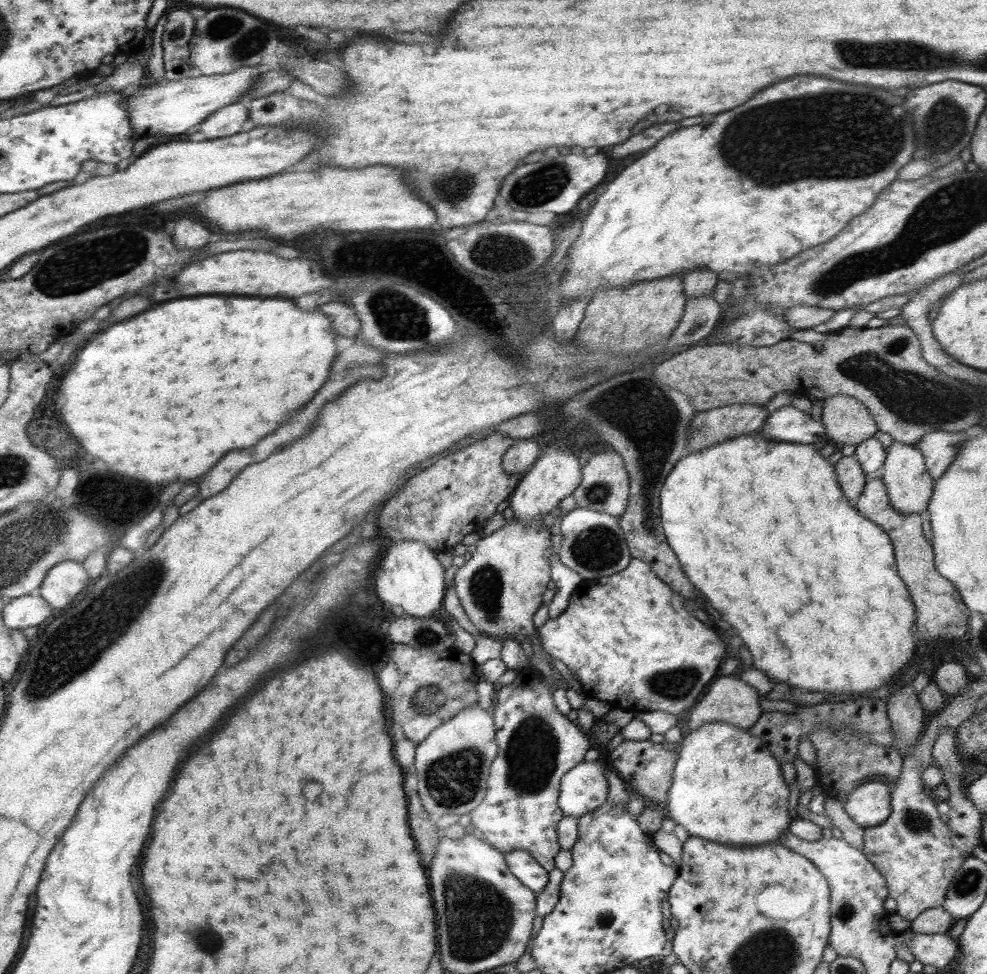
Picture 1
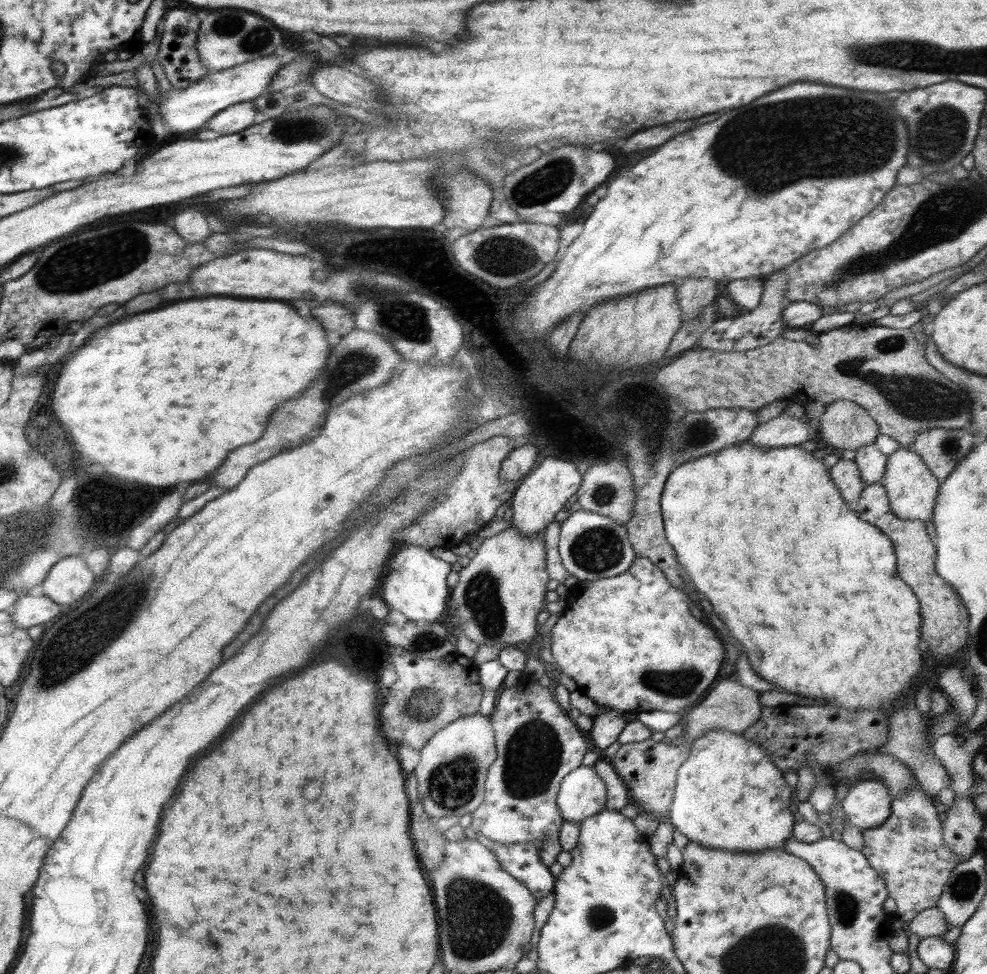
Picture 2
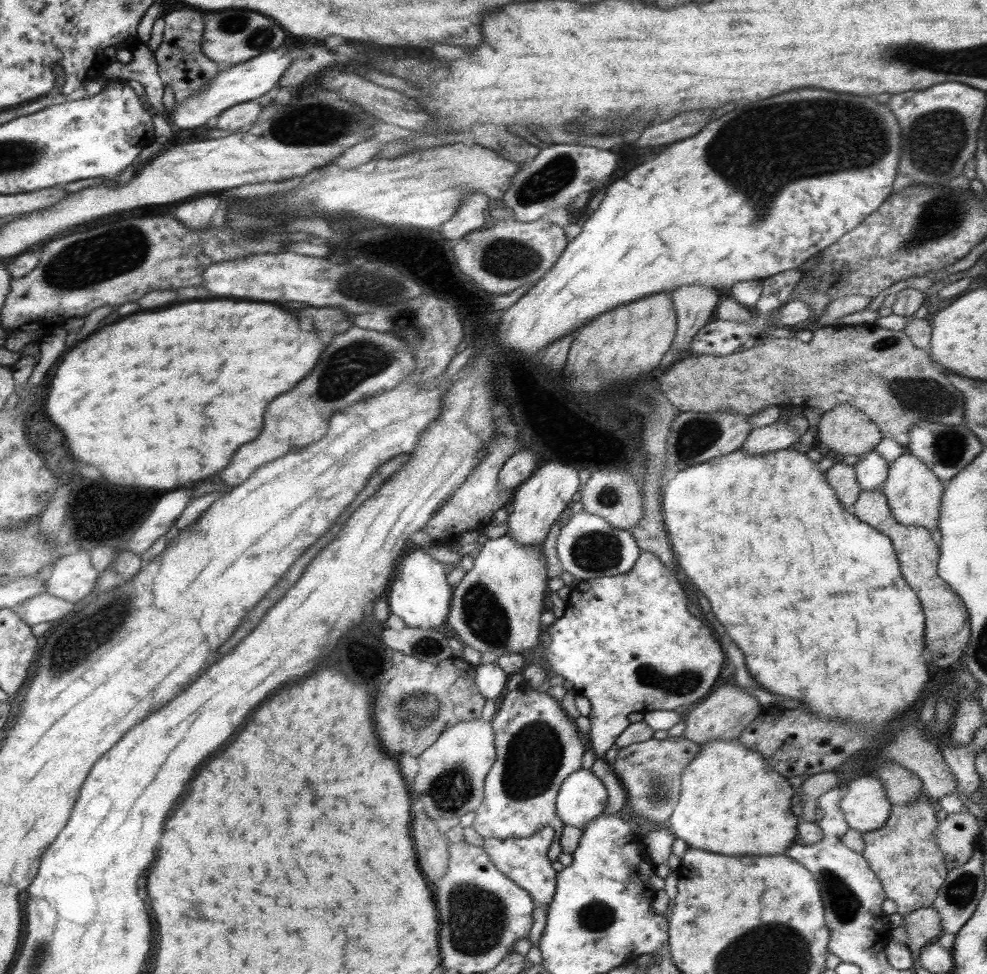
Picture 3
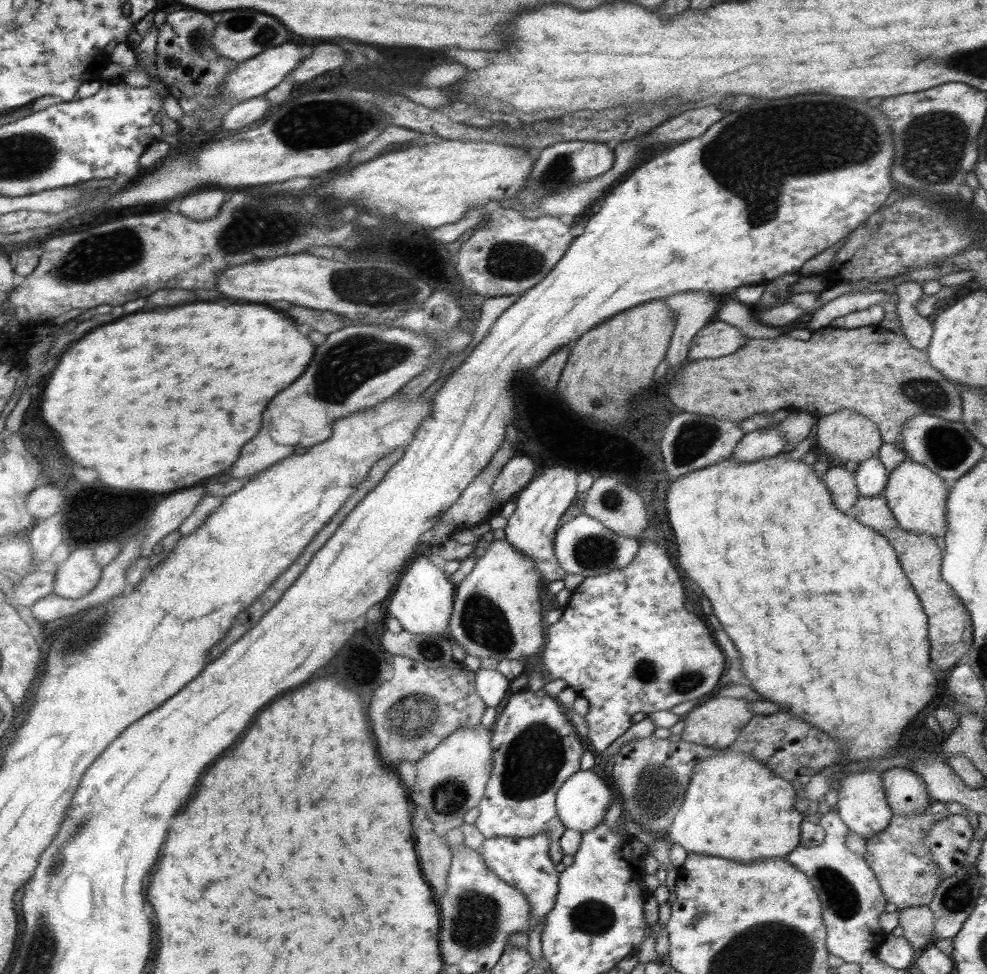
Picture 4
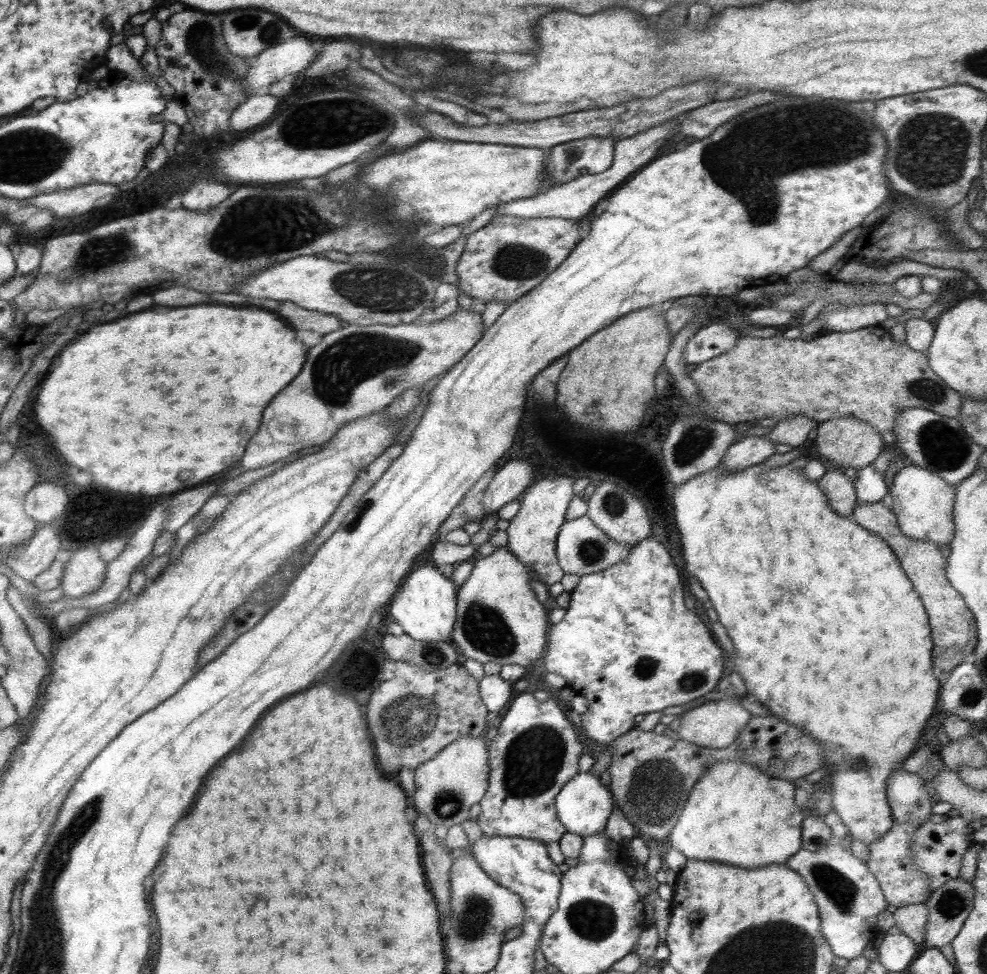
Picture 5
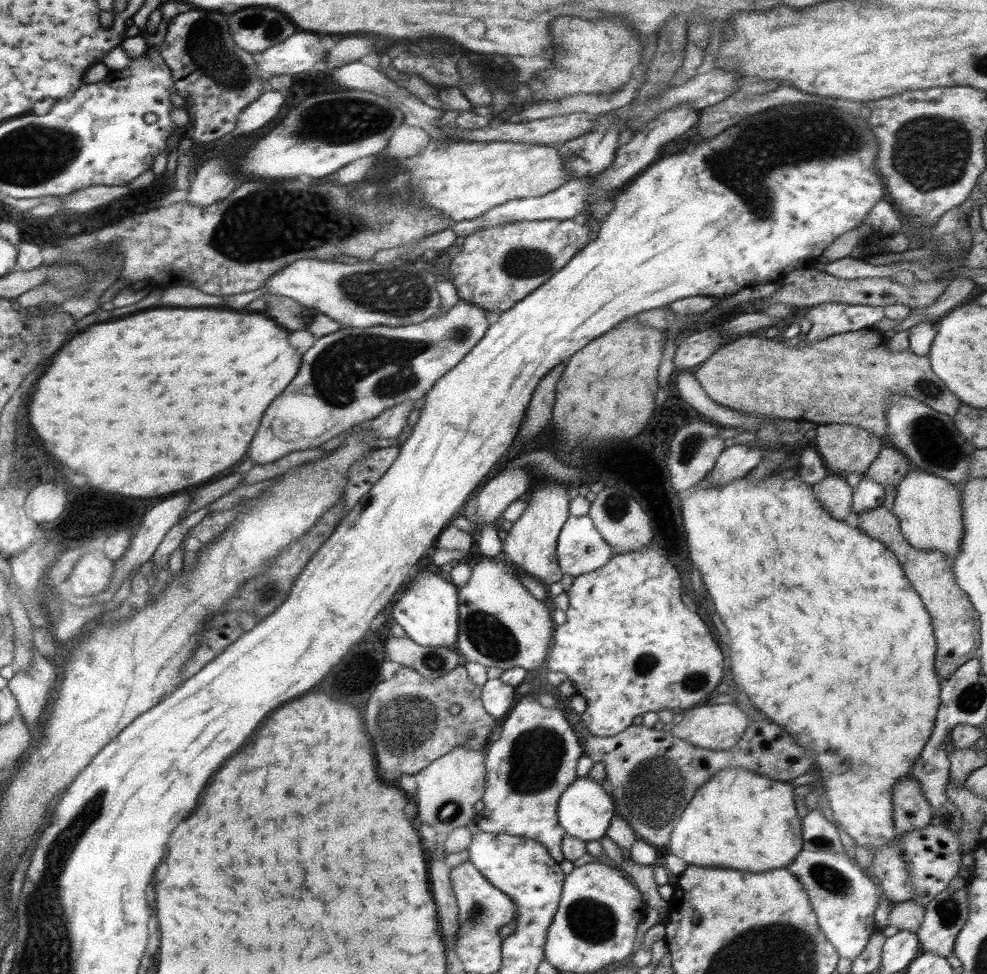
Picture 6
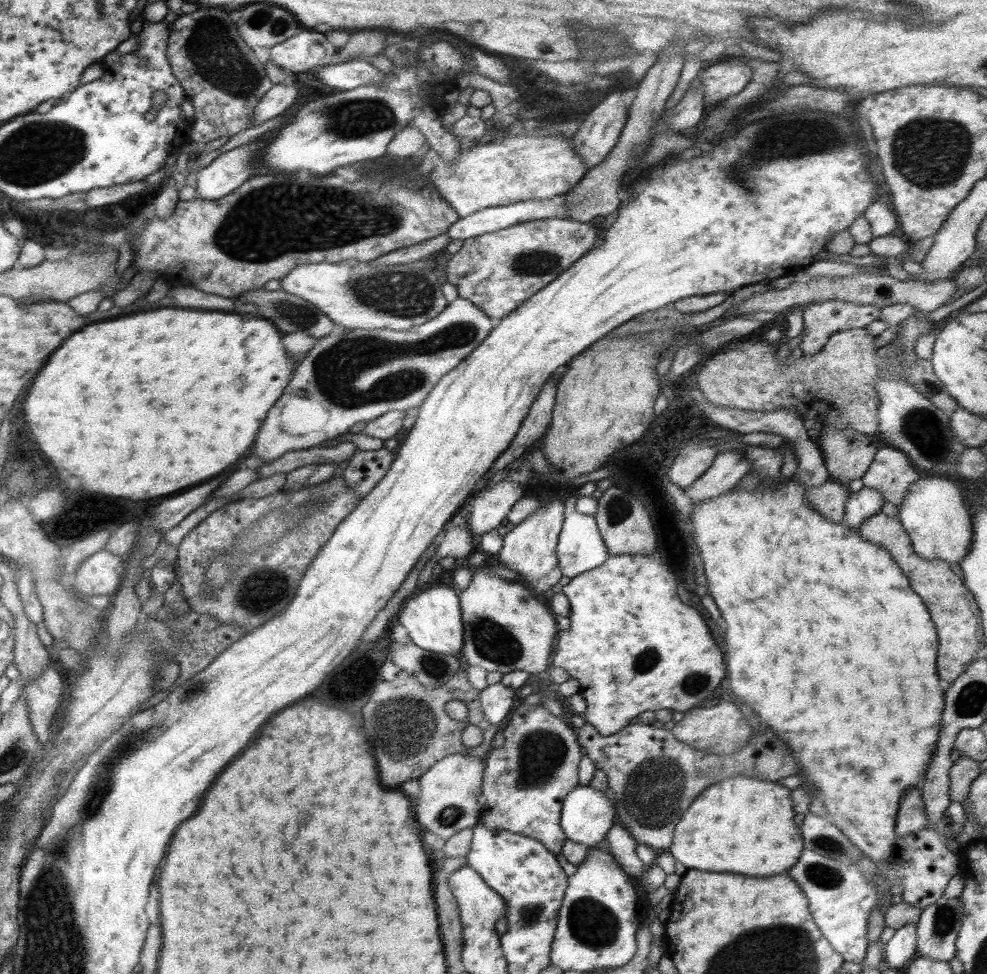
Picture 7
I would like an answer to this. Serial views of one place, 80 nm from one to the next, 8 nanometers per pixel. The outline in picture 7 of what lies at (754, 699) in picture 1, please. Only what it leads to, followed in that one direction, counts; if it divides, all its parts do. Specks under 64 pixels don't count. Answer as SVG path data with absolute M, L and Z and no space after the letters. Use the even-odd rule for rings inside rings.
M730 698L730 702L723 700L711 708L695 707L686 711L684 719L677 722L671 731L676 740L696 750L720 755L732 754L740 750L745 744L748 744L751 734L753 734L752 728L746 724L746 720L738 708L738 703L732 698Z

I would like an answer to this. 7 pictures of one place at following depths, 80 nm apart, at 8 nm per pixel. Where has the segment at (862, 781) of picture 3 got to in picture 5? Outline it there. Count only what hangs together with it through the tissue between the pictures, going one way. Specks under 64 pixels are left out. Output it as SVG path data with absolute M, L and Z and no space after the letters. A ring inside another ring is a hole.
M760 463L740 471L732 471L718 466L684 484L674 485L673 494L675 519L681 542L684 544L688 570L702 582L702 588L708 592L718 612L718 620L726 626L728 636L734 640L734 648L740 652L736 654L736 664L750 668L736 670L744 678L749 696L756 696L756 700L768 709L768 714L772 713L772 716L797 726L817 740L823 748L823 758L827 766L838 766L842 770L862 764L866 768L876 770L868 772L868 786L834 786L832 782L830 793L832 808L846 825L849 836L866 845L872 845L891 829L895 821L886 794L888 777L896 769L900 769L901 764L916 750L920 736L924 734L926 724L936 708L938 690L941 689L940 682L932 674L934 644L930 638L928 614L912 582L900 567L898 557L878 535L862 528L852 518L836 514L829 505L827 496L817 487L816 481L808 480L800 467L793 468L789 464L772 467Z

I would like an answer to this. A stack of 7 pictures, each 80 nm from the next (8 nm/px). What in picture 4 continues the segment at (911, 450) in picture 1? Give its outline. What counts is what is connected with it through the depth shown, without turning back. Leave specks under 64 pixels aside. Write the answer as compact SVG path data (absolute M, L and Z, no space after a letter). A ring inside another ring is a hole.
M906 457L892 473L882 492L900 528L916 534L944 537L947 531L946 505L949 488L933 470Z

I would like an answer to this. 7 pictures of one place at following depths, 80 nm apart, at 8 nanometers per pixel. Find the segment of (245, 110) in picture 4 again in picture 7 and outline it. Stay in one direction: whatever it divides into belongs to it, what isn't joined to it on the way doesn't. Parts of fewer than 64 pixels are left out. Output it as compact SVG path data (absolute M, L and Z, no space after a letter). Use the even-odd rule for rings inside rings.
M273 84L252 112L252 125L250 126L260 126L283 112L289 111L292 105L300 99L298 93L296 84Z

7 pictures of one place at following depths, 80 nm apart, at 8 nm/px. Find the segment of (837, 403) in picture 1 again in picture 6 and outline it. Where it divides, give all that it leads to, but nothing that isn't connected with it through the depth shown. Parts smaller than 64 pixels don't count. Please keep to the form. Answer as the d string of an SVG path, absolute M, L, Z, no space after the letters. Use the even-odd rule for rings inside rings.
M832 422L817 425L816 429L816 448L818 454L826 462L825 467L832 470L835 475L841 475L842 477L854 472L866 472L872 462L876 460L880 449L887 445L886 438L876 436L859 426Z

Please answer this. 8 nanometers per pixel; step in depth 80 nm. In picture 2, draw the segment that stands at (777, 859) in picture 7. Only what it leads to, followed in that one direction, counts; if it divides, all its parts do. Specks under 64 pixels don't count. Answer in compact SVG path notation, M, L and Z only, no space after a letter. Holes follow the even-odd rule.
M711 730L689 741L690 754L678 769L673 803L664 820L672 823L689 841L708 848L738 852L782 848L784 842L793 836L793 826L798 816L790 800L792 788L784 780L783 772L766 756L761 745L740 733L727 730Z

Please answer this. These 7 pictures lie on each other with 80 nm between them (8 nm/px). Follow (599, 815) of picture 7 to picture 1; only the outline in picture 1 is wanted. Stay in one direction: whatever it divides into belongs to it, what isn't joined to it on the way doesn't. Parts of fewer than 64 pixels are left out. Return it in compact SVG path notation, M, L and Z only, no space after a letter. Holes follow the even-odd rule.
M582 761L564 773L559 788L559 807L566 816L580 818L607 801L606 765L599 761Z

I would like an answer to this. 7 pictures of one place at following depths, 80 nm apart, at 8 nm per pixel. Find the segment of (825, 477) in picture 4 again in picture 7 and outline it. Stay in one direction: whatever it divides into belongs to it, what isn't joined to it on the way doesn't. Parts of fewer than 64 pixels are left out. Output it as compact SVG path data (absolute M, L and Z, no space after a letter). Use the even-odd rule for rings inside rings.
M829 479L816 487L807 487L805 498L811 507L828 520L841 523L848 497L852 494L846 484Z

